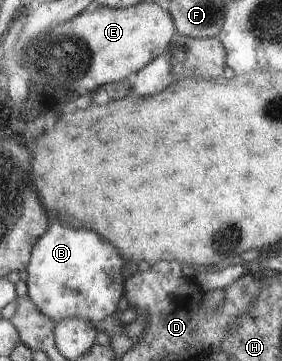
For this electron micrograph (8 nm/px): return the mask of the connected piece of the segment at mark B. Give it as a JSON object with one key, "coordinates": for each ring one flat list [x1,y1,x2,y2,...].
{"coordinates":[[54,216,30,250,24,268,28,275,26,297,54,324,69,317,81,317,95,324,112,315,123,296,124,264,116,248,94,230,70,228]]}

